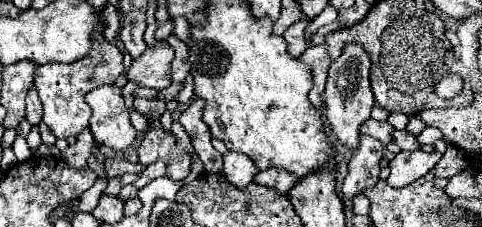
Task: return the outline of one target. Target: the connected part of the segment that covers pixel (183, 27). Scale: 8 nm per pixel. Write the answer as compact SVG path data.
M179 16L179 18L171 18L173 20L173 24L175 24L175 34L177 34L177 38L181 38L183 42L189 42L189 22L187 22L187 18L185 16Z

